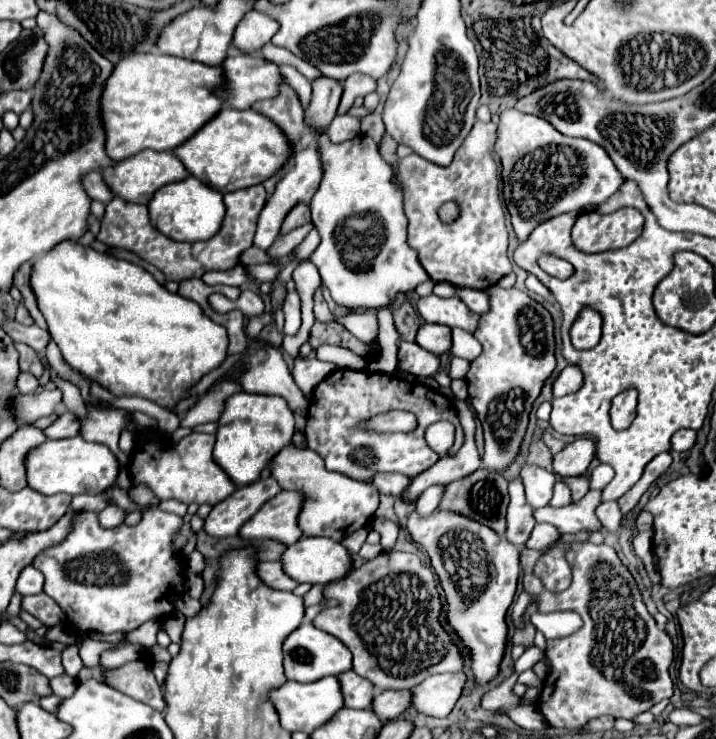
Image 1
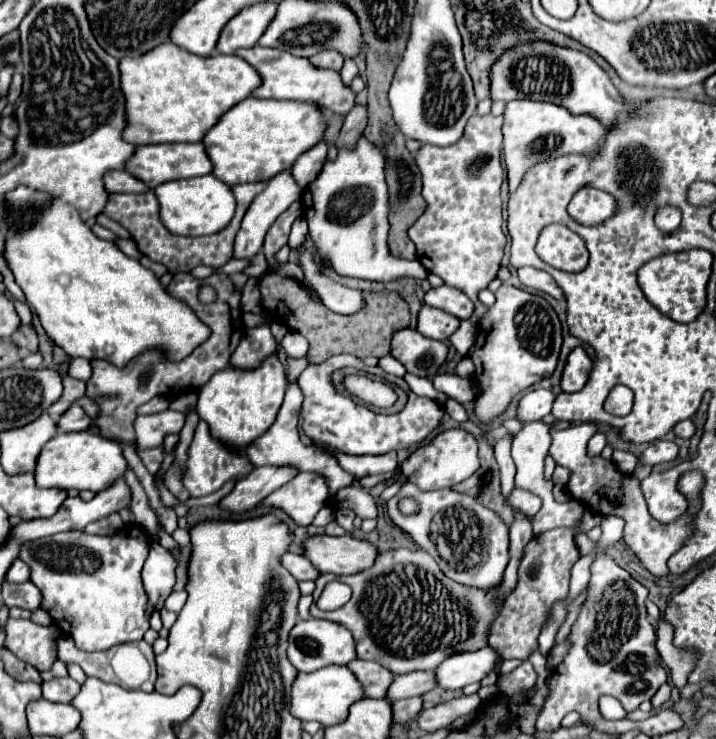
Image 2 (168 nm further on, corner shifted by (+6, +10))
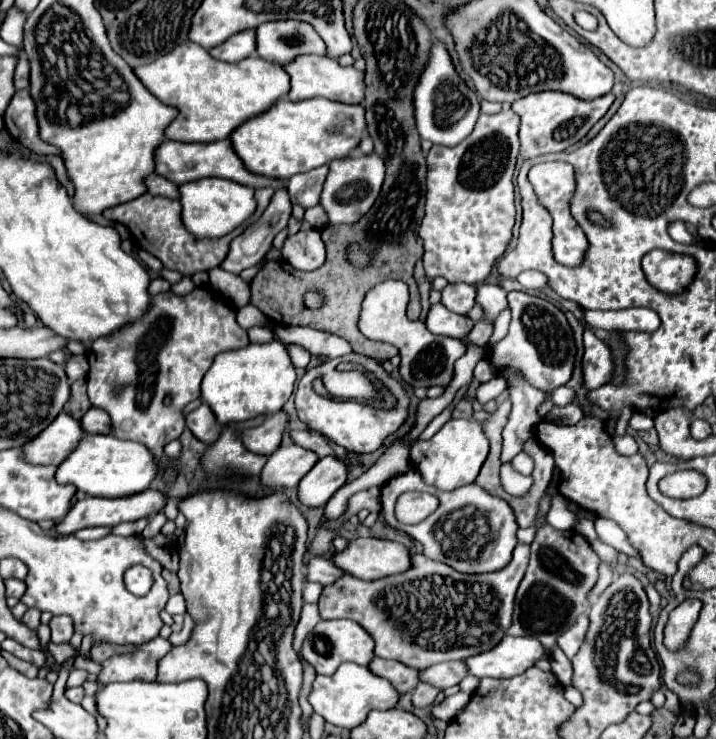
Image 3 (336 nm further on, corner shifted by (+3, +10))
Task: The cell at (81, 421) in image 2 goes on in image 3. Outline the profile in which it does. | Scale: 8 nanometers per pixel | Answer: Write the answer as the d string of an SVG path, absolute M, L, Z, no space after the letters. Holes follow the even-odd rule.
M91 408L81 418L81 424L83 424L85 432L89 432L89 434L111 434L111 422L109 422L109 414L105 414L105 410Z

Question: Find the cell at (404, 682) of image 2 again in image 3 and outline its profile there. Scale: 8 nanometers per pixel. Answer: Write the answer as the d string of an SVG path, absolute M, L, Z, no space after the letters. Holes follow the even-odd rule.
M453 660L453 662L441 662L441 664L435 664L435 666L421 670L419 678L421 678L421 682L429 682L429 684L437 686L439 690L445 690L449 686L459 684L467 674L469 672L467 672L465 662Z

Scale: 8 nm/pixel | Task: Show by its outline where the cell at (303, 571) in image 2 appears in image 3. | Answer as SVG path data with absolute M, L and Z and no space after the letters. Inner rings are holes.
M311 558L307 564L307 580L319 582L323 586L333 584L337 578L341 578L345 572L333 564L331 558Z

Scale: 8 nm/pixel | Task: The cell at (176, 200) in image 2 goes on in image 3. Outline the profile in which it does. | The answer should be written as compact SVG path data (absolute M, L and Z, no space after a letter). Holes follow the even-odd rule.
M201 178L195 182L187 182L179 186L181 204L183 204L183 224L197 238L221 238L209 234L229 234L237 226L241 226L257 208L255 190L233 180L225 178Z

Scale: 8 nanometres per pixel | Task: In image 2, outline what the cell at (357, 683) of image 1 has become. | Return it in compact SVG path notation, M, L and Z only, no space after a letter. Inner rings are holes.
M352 660L346 664L352 674L358 678L358 682L364 688L364 698L384 698L390 682L392 682L392 672L388 672L384 666L378 662L366 662L366 660Z

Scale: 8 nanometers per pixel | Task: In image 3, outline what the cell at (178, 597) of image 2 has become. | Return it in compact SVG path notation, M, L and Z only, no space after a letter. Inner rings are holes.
M183 594L171 596L165 610L167 610L171 616L175 616L175 614L185 614L185 598L183 598Z

